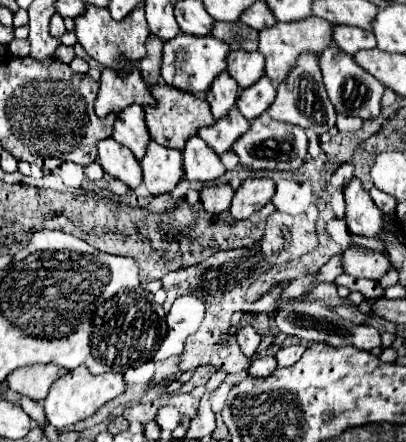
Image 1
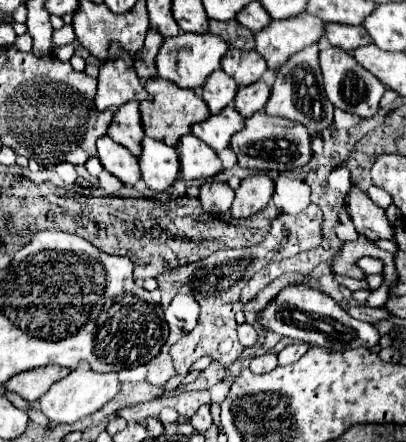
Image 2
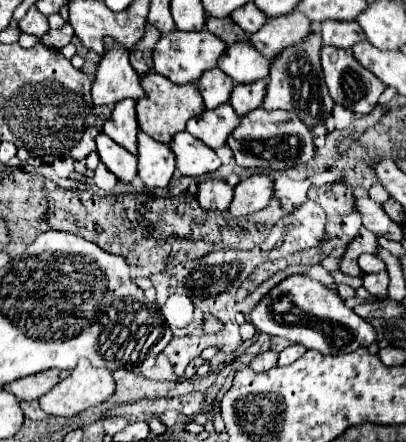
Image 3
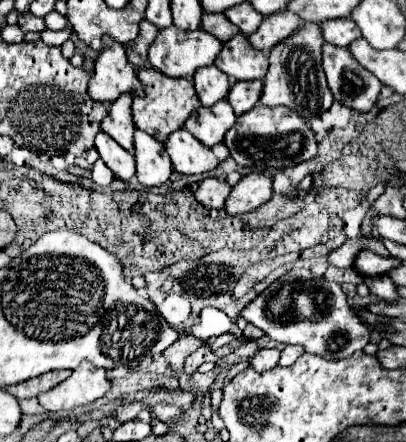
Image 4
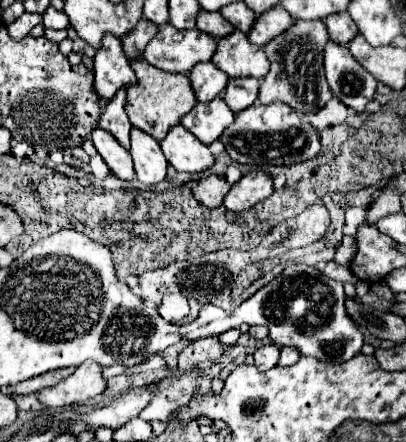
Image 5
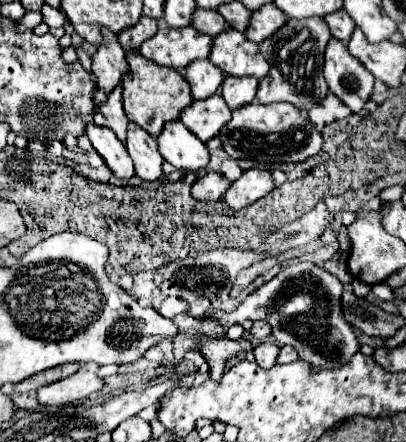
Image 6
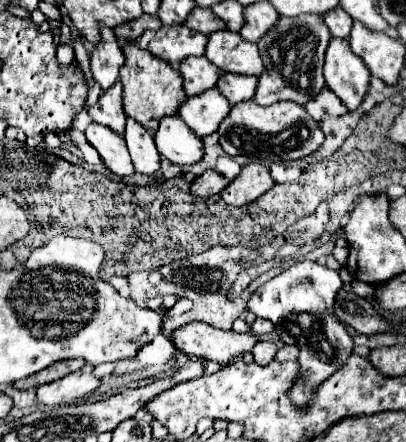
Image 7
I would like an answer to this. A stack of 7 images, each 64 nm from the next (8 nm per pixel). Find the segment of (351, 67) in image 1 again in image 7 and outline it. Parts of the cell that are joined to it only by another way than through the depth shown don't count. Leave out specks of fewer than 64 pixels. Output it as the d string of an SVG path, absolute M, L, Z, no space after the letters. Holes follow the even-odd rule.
M332 38L326 50L324 78L326 86L348 106L348 110L356 110L368 90L370 70L350 50L348 40Z

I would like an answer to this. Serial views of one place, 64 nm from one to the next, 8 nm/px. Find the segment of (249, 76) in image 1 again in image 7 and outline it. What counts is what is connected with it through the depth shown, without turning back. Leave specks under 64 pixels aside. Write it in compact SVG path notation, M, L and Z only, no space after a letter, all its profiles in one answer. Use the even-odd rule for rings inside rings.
M228 30L212 32L212 36L208 36L208 48L204 56L224 72L260 76L264 70L262 58L258 56L258 46Z

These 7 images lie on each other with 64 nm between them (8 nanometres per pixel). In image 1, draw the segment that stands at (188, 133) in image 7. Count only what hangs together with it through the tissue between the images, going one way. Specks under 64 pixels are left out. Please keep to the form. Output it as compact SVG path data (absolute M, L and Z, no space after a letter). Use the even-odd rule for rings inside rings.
M198 136L188 138L182 154L184 154L184 176L188 180L208 182L216 180L226 172L218 154L212 152L212 148L204 144L204 140Z

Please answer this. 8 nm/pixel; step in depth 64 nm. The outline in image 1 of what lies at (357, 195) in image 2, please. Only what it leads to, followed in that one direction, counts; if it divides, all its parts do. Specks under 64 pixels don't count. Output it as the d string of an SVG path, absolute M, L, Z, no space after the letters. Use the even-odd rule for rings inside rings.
M352 180L344 188L346 198L346 224L352 234L368 236L368 238L382 238L384 236L384 214L372 202L370 194L362 188L360 180Z

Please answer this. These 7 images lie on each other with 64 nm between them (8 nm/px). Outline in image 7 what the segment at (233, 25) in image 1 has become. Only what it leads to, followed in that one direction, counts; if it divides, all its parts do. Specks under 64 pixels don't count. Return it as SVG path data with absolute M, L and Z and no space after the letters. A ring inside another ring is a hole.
M196 6L190 12L190 16L188 16L188 20L184 24L188 28L192 28L194 32L200 32L200 34L206 34L206 36L210 32L216 32L216 30L224 30L226 28L224 22L218 16L214 16L210 8L200 8L200 6Z

